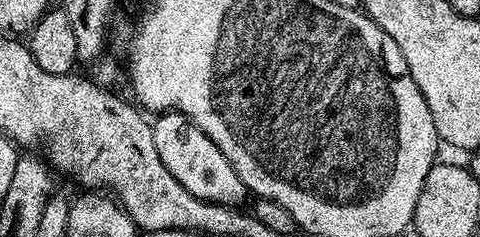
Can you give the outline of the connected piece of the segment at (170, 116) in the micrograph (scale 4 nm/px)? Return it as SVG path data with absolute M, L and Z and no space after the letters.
M162 112L155 118L158 119L153 119L152 125L156 156L164 160L164 168L168 168L168 172L172 172L172 176L192 192L192 196L216 204L241 207L242 201L248 198L248 191L240 176L236 176L232 164L228 164L224 152L220 152L220 148L216 148L216 144L212 144L212 140L208 140L208 136L204 136L204 132L200 132L200 128L196 128L196 124L183 114Z

